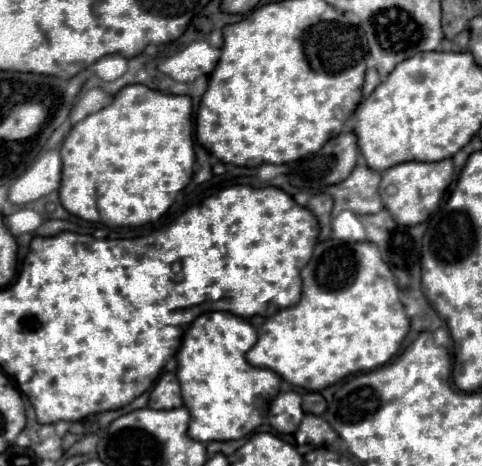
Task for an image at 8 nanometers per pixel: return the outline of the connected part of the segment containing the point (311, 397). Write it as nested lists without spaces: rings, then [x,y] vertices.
[[[308,392],[308,394],[304,394],[302,400],[304,400],[304,412],[322,414],[326,410],[326,400],[318,392]]]

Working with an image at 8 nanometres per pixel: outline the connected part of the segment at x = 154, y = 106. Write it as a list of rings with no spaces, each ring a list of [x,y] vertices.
[[[140,84],[126,86],[114,96],[110,106],[86,116],[70,130],[60,146],[60,156],[60,202],[70,214],[108,228],[144,226],[156,222],[172,206],[176,194],[188,186],[194,172],[192,100],[190,96],[160,94]]]

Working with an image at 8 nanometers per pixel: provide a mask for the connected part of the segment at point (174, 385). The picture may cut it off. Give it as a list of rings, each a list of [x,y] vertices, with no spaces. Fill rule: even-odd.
[[[164,372],[158,382],[154,384],[150,392],[150,408],[156,410],[168,410],[168,408],[178,408],[182,406],[182,396],[180,396],[180,384],[176,380],[174,372]]]

